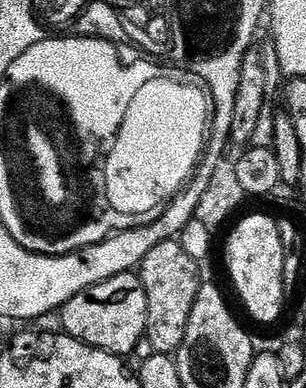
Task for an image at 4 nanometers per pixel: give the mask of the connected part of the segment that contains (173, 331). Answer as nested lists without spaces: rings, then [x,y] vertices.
[[[179,240],[158,244],[158,248],[153,248],[140,262],[138,273],[142,288],[146,288],[148,305],[146,342],[152,345],[151,353],[175,355],[183,344],[190,312],[194,312],[194,300],[198,300],[202,285],[200,268],[201,263],[191,258]]]

